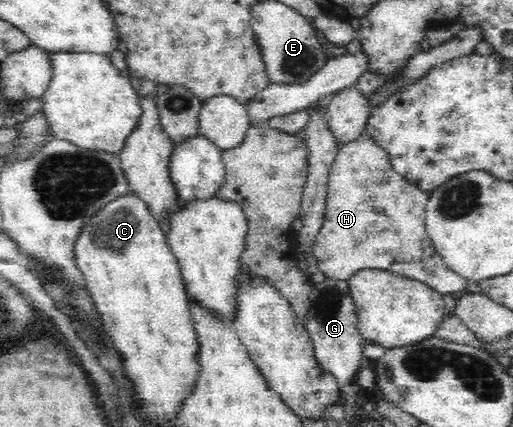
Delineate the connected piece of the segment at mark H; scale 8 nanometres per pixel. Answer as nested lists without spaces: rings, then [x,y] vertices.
[[[365,130],[357,141],[340,145],[335,161],[329,169],[329,187],[325,199],[323,227],[314,241],[311,254],[317,259],[319,276],[329,279],[349,279],[362,269],[393,272],[403,277],[423,282],[443,295],[451,293],[458,296],[466,292],[469,280],[451,271],[429,239],[425,219],[426,201],[430,193],[407,182],[391,164],[389,154],[377,145]]]

